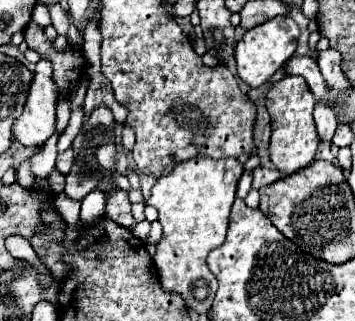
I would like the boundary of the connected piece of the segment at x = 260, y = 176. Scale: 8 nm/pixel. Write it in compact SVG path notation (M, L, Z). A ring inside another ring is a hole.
M264 166L254 168L252 174L254 174L252 188L256 188L256 190L260 190L262 186L268 186L268 184L274 184L280 178L280 172L278 170L270 170L270 168L264 168Z

